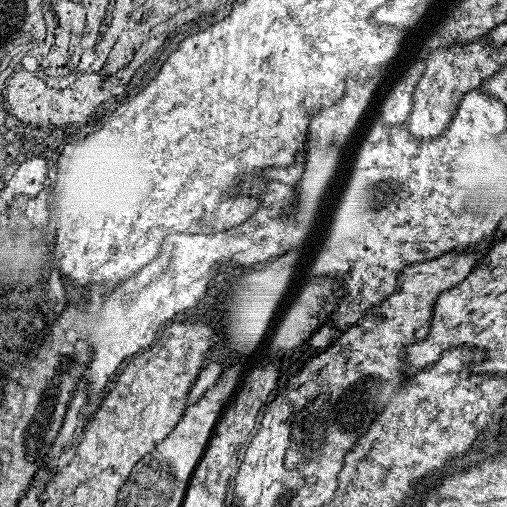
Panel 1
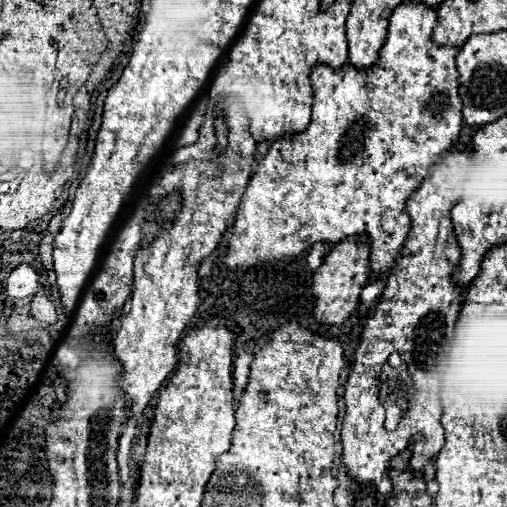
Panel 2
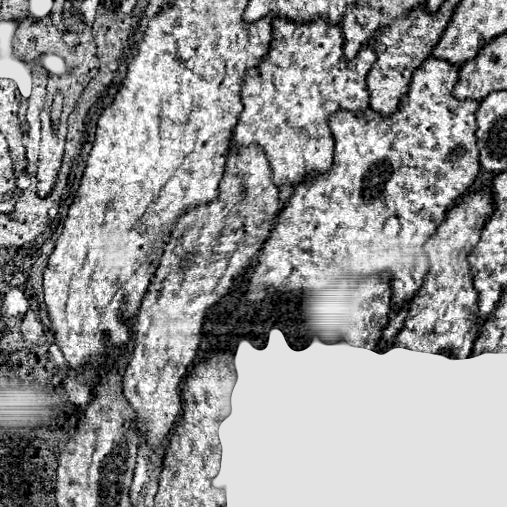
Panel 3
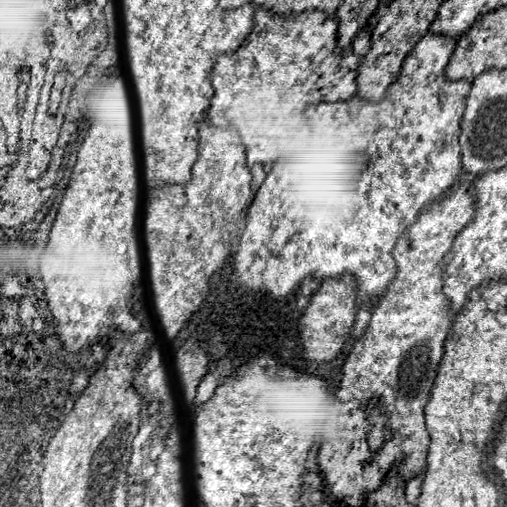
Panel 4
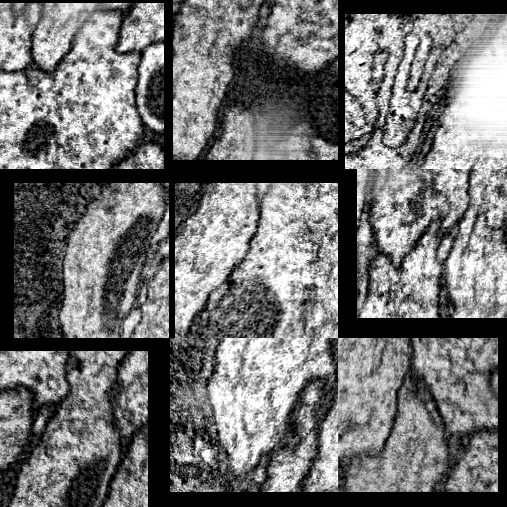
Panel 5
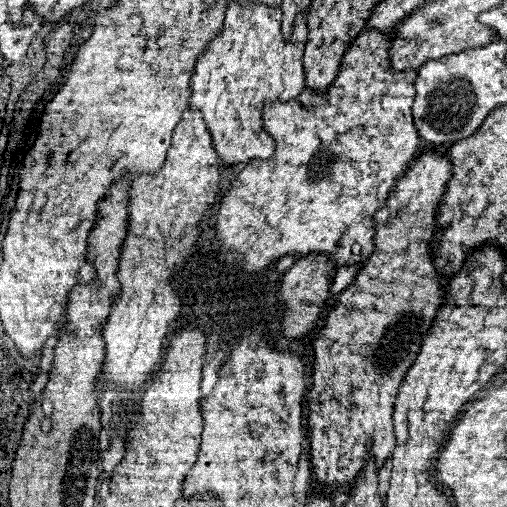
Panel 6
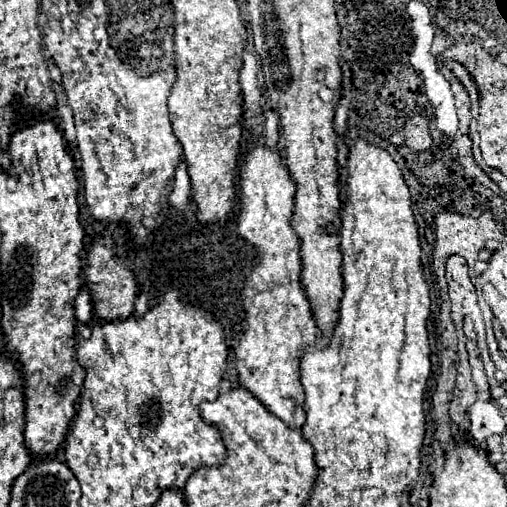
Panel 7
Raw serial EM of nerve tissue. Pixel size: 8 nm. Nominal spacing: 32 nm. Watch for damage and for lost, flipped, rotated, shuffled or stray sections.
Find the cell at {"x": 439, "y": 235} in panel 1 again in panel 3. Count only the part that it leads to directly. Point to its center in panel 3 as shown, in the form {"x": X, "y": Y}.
{"x": 396, "y": 173}

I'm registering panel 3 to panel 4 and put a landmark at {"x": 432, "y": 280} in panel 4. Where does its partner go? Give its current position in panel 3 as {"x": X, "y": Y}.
{"x": 464, "y": 275}

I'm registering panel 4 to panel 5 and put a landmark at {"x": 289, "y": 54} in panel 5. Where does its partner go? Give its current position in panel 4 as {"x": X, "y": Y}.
{"x": 264, "y": 271}

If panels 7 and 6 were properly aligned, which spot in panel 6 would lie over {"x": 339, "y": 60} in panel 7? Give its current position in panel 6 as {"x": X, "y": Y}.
{"x": 23, "y": 433}

